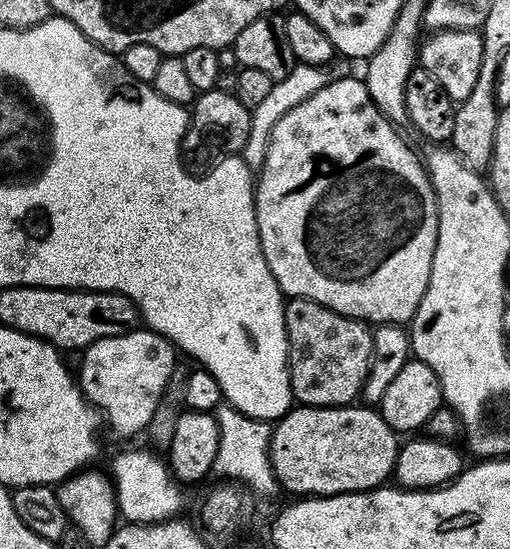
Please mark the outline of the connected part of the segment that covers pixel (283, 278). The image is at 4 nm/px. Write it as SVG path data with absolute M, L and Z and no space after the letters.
M344 76L341 80L329 79L316 93L305 101L298 103L292 110L286 111L268 136L268 149L264 164L258 169L258 183L255 185L256 221L262 254L266 258L266 266L270 266L270 274L278 282L281 293L288 298L313 300L343 316L367 322L369 325L398 324L411 321L422 302L422 294L426 294L426 286L430 282L434 250L438 238L438 210L436 196L432 193L432 183L428 181L421 161L412 157L410 149L404 145L399 136L397 125L387 120L372 104L363 79Z

